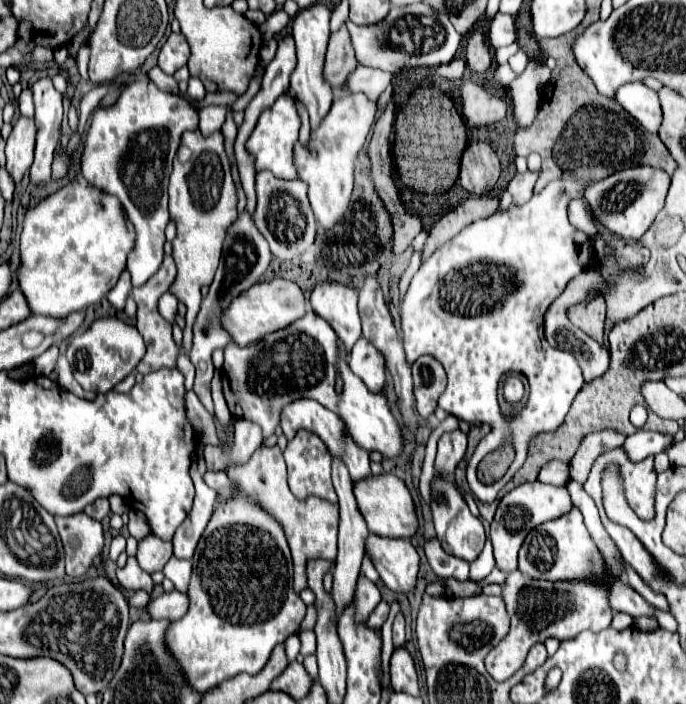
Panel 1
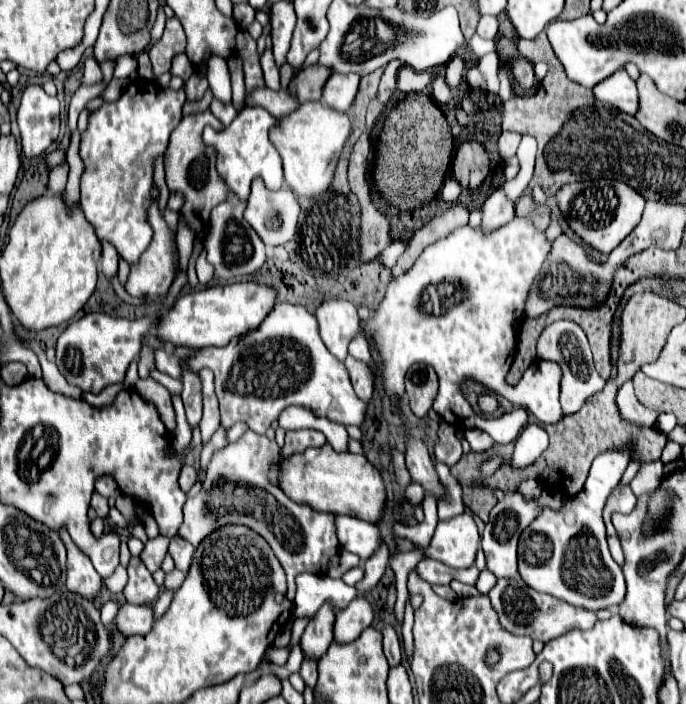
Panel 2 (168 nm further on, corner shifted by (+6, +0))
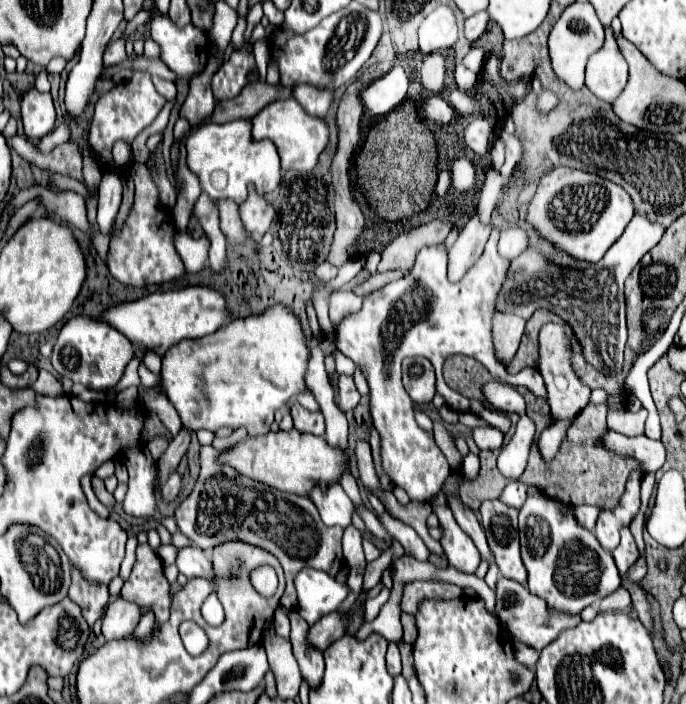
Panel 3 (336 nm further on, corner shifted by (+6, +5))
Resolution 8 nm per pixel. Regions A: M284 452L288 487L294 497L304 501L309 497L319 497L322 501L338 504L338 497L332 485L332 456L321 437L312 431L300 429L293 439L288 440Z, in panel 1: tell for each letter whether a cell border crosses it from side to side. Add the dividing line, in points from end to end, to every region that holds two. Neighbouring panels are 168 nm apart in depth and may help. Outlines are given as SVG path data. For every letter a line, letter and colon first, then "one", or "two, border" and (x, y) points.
A: one

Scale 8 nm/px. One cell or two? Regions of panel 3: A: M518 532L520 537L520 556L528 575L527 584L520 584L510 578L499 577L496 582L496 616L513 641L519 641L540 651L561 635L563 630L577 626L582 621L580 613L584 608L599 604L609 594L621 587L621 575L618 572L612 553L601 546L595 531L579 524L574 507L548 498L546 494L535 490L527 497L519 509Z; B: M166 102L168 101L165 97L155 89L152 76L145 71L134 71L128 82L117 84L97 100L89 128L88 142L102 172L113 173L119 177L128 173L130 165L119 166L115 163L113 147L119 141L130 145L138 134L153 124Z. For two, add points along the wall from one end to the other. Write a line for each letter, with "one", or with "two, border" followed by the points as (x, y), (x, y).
A: two, border (527, 584), (528, 590), (540, 597), (551, 609), (579, 614)
B: one

